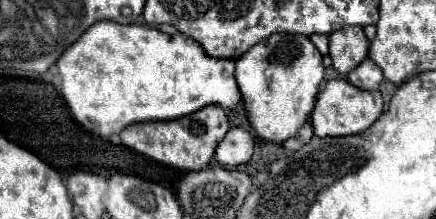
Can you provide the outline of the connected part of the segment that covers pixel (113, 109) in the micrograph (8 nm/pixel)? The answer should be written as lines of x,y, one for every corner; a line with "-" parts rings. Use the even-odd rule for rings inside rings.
115,21
93,23
71,47
57,59
55,69
61,77
61,95
73,117
93,135
119,135
125,127
145,121
169,121
195,113
197,109
217,103
233,109
241,103
241,93
235,83
235,61
211,57
195,39
175,33
167,35
147,25
121,25

